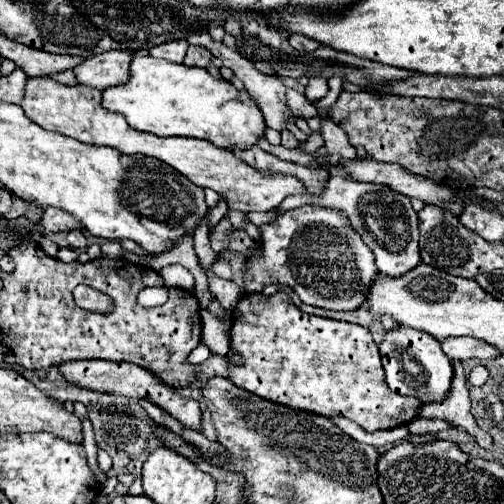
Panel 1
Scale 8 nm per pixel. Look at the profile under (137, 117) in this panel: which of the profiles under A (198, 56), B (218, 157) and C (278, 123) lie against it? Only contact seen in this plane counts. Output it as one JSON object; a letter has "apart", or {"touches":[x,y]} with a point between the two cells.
{"A":{"touches":[194,66]},"B":{"touches":[156,134]},"C":{"touches":[258,107]}}

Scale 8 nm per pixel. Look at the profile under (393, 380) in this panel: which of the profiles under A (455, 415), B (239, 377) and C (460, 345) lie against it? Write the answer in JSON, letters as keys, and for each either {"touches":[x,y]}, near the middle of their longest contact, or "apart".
{"A":{"touches":[448,389]},"B":{"touches":[386,381]},"C":{"touches":[444,351]}}

